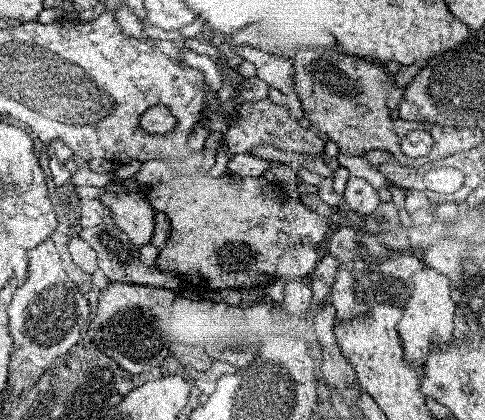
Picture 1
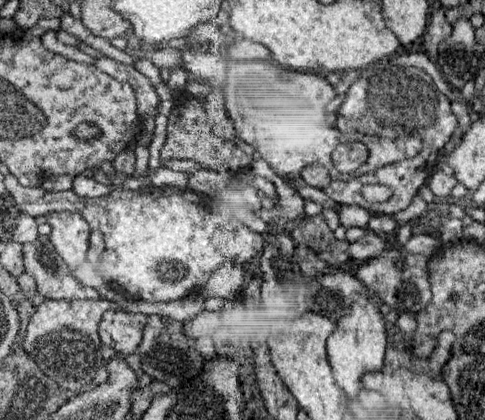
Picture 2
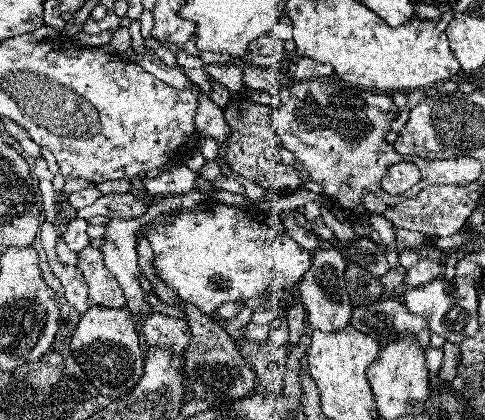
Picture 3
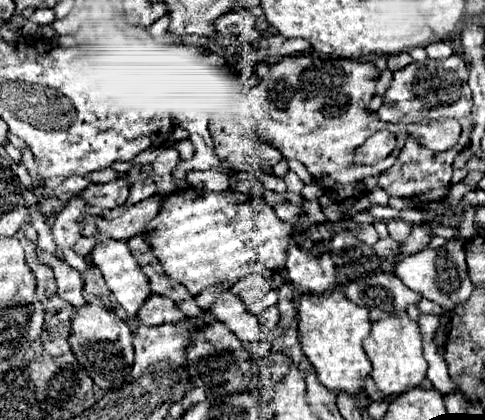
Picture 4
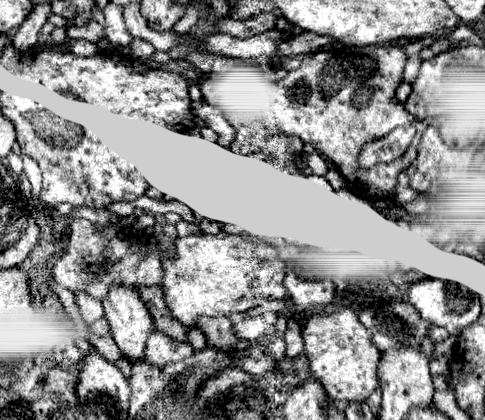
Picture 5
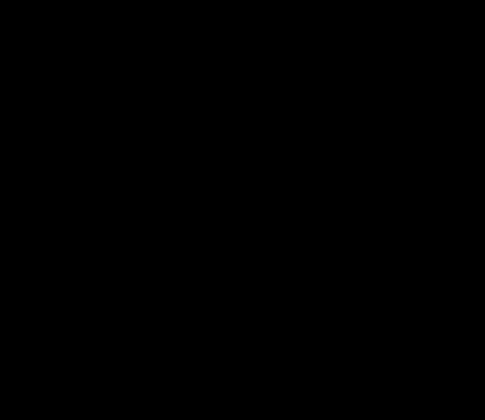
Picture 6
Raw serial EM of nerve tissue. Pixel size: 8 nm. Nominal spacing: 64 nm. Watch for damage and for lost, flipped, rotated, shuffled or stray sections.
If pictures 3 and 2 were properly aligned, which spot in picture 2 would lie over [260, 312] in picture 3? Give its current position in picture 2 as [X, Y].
[217, 297]

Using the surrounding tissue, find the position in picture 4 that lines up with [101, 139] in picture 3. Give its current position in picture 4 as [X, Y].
[77, 131]

